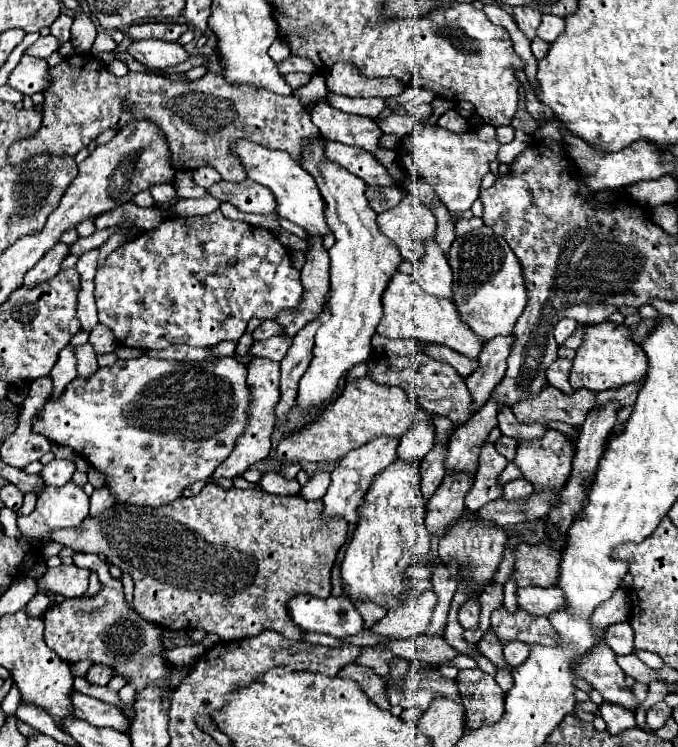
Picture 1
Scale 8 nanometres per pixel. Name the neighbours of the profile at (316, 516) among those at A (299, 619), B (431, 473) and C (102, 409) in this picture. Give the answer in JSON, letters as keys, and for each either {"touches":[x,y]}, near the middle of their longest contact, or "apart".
{"A":{"touches":[296,595]},"B":"apart","C":{"touches":[148,505]}}

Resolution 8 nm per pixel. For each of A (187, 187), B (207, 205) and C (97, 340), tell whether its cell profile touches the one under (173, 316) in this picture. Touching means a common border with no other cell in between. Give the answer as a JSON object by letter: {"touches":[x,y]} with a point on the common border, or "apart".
{"A":"apart","B":{"touches":[193,215]},"C":{"touches":[111,331]}}

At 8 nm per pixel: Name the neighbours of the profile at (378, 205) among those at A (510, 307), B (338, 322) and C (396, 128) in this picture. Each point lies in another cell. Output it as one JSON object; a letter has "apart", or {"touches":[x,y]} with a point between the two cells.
{"A":"apart","B":{"touches":[368,201]},"C":"apart"}

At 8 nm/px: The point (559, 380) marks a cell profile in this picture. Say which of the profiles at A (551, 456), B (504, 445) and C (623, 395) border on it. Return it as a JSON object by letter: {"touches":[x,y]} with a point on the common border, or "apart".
{"A":"apart","B":"apart","C":"apart"}

